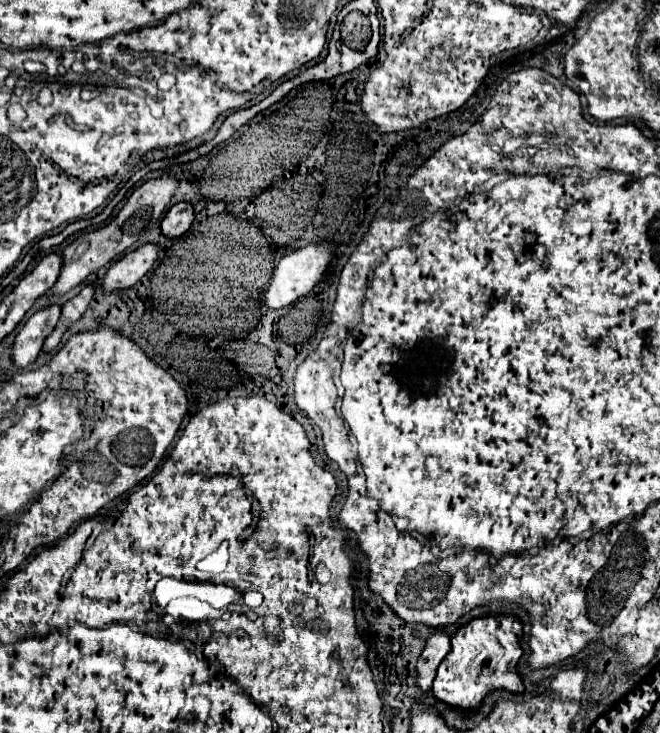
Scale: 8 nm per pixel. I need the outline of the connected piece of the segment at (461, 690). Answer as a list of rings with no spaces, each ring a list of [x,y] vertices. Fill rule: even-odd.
[[[488,616],[462,626],[450,640],[452,648],[438,666],[432,686],[434,698],[452,708],[460,708],[462,712],[476,712],[484,698],[494,690],[502,688],[520,694],[524,690],[516,672],[516,664],[522,656],[520,634],[522,624],[514,616]]]

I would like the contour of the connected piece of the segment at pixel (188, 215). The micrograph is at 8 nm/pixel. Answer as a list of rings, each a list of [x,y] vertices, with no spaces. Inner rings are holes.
[[[178,202],[164,214],[160,222],[160,230],[168,238],[178,238],[192,226],[192,220],[194,220],[192,206],[186,202]]]

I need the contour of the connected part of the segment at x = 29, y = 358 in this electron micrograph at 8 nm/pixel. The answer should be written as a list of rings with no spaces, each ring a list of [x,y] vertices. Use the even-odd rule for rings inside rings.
[[[48,306],[36,312],[24,324],[24,328],[18,332],[14,346],[12,346],[12,362],[18,368],[26,368],[38,358],[42,344],[46,336],[54,330],[58,318],[60,318],[60,306]]]

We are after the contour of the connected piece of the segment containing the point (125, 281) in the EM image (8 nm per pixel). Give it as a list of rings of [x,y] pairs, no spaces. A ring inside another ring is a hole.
[[[146,244],[130,254],[124,254],[120,260],[116,260],[104,280],[100,282],[104,292],[120,292],[126,288],[132,288],[156,262],[158,258],[158,246]]]

